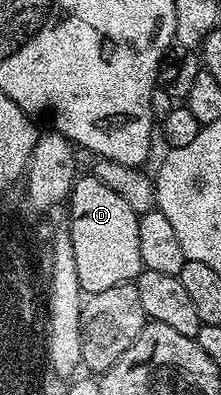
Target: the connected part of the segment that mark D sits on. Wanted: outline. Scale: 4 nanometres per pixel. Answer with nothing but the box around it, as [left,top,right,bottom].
[68,174,144,293]

